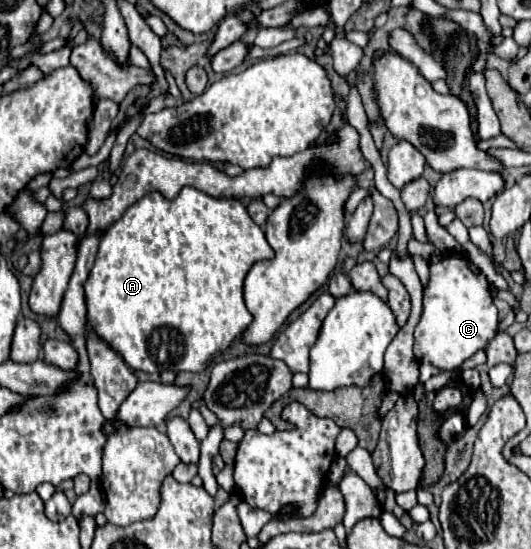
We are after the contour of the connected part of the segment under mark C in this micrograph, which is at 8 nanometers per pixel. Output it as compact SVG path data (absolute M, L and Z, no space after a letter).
M443 255L441 261L431 263L431 275L423 297L423 315L415 329L415 357L417 361L429 361L441 371L455 371L465 359L483 349L487 341L497 333L497 307L493 305L491 283L481 271L471 271L471 261L463 255Z

